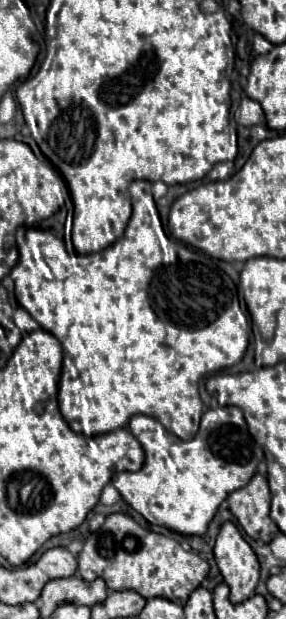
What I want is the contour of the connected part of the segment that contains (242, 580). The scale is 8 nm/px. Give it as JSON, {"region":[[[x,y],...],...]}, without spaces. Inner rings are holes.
{"region":[[[231,521],[221,525],[213,553],[217,567],[231,589],[229,599],[233,603],[249,599],[255,593],[255,585],[259,581],[259,561]]]}

